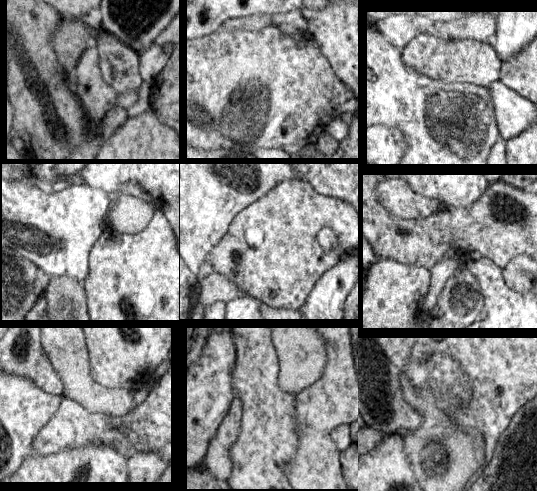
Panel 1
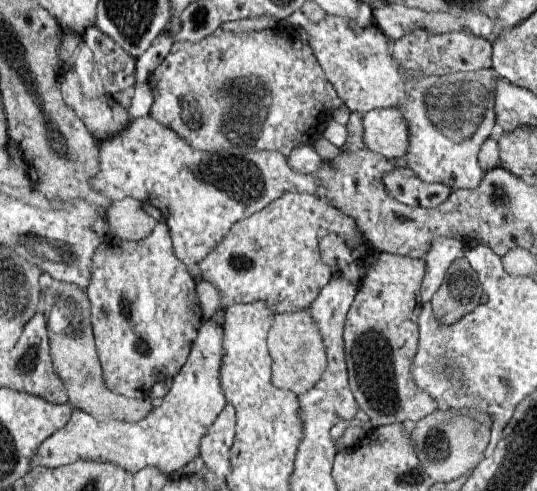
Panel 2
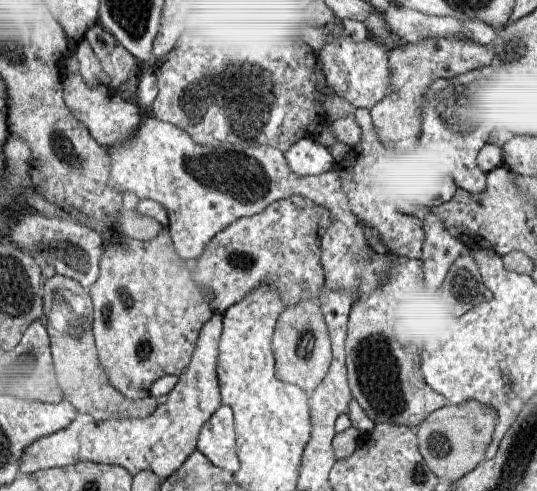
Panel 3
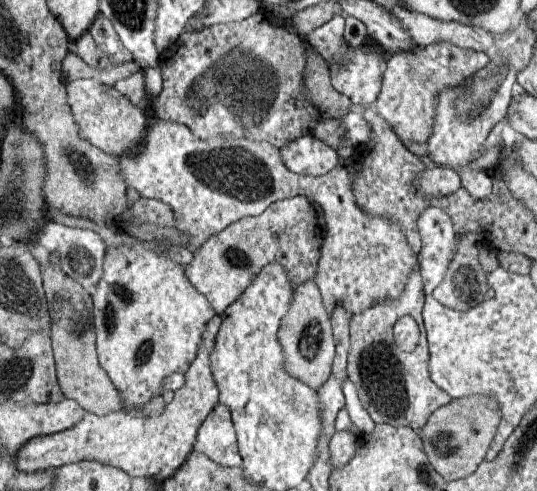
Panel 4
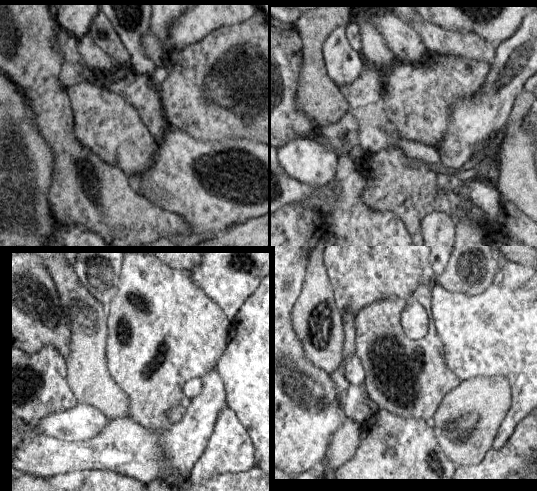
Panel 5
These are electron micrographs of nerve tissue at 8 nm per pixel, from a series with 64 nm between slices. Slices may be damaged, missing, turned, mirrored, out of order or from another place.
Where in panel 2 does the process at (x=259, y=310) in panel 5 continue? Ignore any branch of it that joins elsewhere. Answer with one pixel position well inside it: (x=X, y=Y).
(x=270, y=425)

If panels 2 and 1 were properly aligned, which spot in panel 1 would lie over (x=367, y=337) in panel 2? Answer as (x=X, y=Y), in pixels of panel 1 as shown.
(x=366, y=347)

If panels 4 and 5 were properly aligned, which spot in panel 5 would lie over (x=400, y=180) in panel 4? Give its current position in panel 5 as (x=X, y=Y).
(x=402, y=186)

